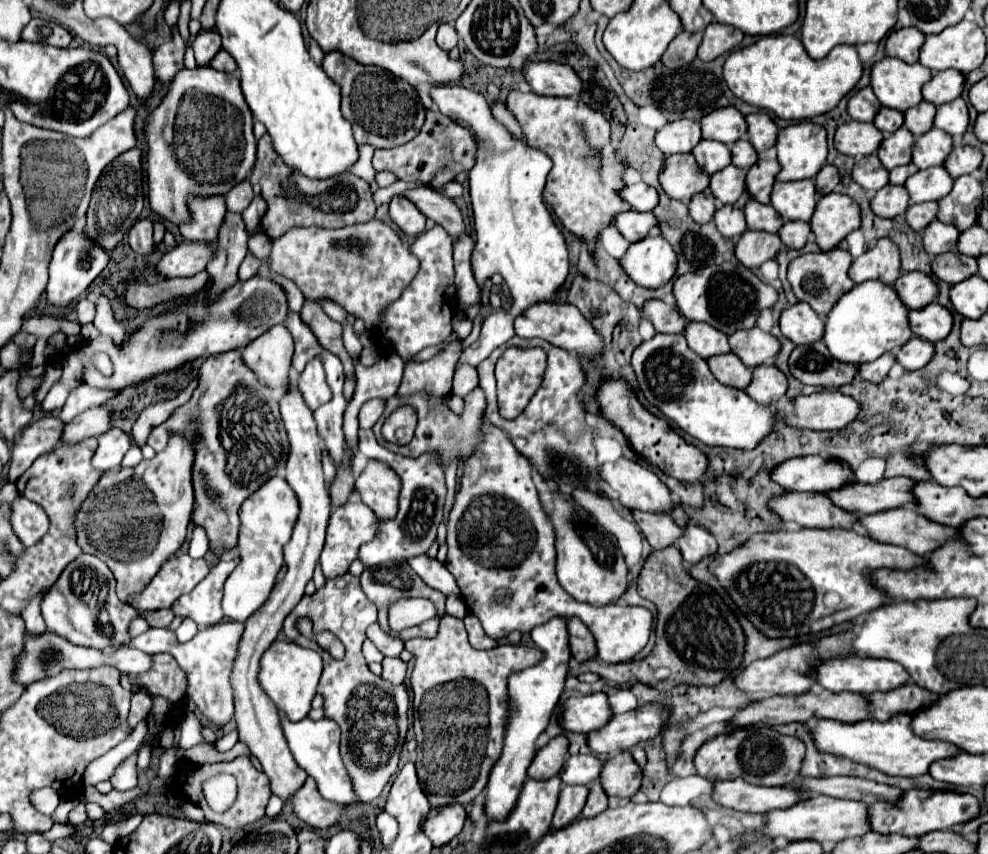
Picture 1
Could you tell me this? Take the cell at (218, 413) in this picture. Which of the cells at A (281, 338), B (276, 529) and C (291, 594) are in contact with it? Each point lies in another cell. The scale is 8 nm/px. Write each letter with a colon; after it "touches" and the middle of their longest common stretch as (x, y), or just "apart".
A: touches (253, 371)
B: touches (245, 499)
C: touches (285, 434)

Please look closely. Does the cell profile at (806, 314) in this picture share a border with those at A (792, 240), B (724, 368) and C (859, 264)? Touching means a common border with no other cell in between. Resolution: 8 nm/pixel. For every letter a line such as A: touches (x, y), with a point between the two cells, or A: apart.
A: apart
B: apart
C: apart

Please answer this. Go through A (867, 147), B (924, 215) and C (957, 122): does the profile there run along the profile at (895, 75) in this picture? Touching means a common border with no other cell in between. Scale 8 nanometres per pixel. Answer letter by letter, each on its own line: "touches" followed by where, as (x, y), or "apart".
A: apart
B: apart
C: apart

